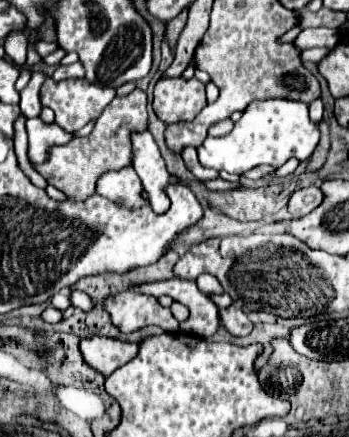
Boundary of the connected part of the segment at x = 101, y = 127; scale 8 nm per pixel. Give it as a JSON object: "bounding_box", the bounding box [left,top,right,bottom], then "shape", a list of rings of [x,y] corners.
{"bounding_box":[38,89,148,201],"shape":[[[134,89],[124,97],[114,97],[96,121],[96,127],[88,137],[76,137],[62,147],[52,147],[50,159],[38,165],[38,173],[56,189],[60,189],[70,201],[86,201],[96,193],[96,181],[106,171],[118,171],[132,165],[132,133],[148,129],[146,115],[146,93]]]}

